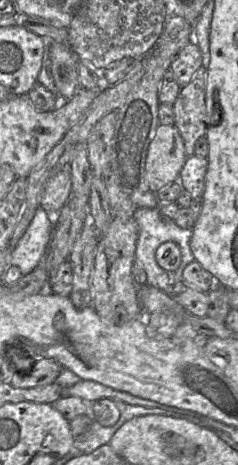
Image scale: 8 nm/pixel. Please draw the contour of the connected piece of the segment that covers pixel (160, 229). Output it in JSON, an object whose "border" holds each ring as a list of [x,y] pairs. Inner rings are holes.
{"border":[[[137,208],[134,220],[138,227],[134,262],[144,269],[148,285],[170,295],[170,273],[158,265],[156,250],[165,242],[174,242],[179,246],[185,263],[192,229],[180,228],[174,220],[164,218],[157,209]]]}

